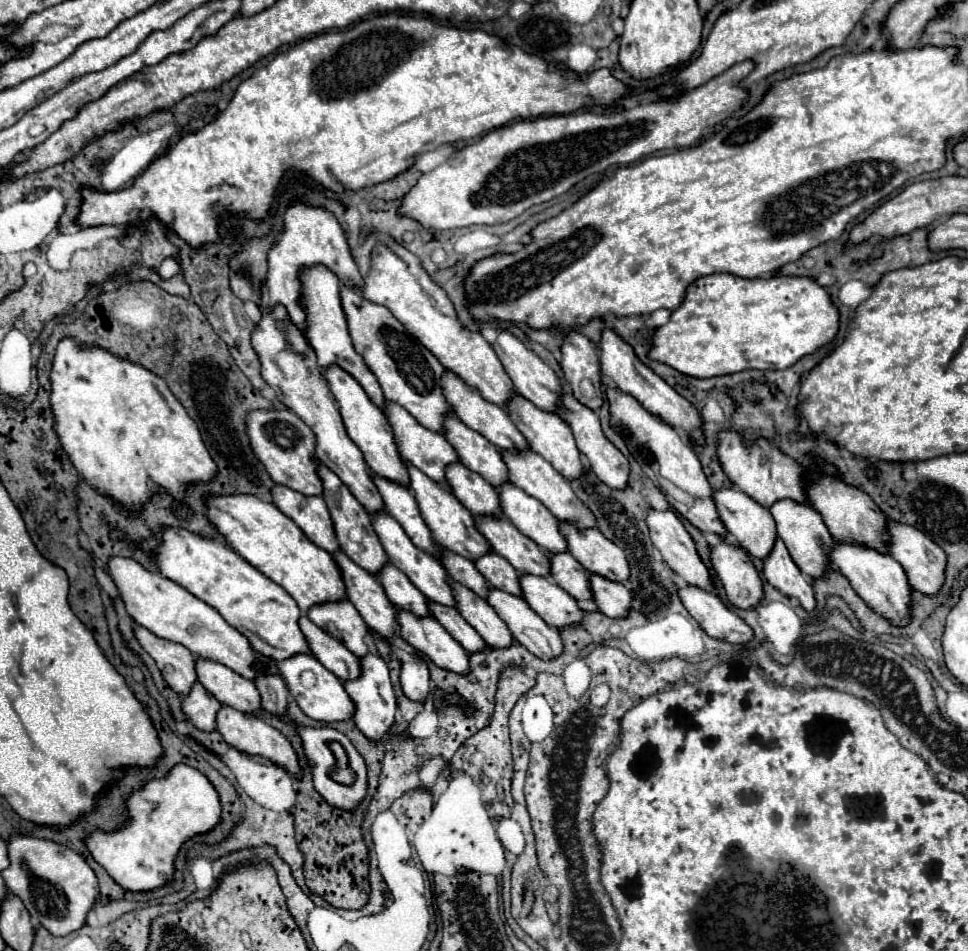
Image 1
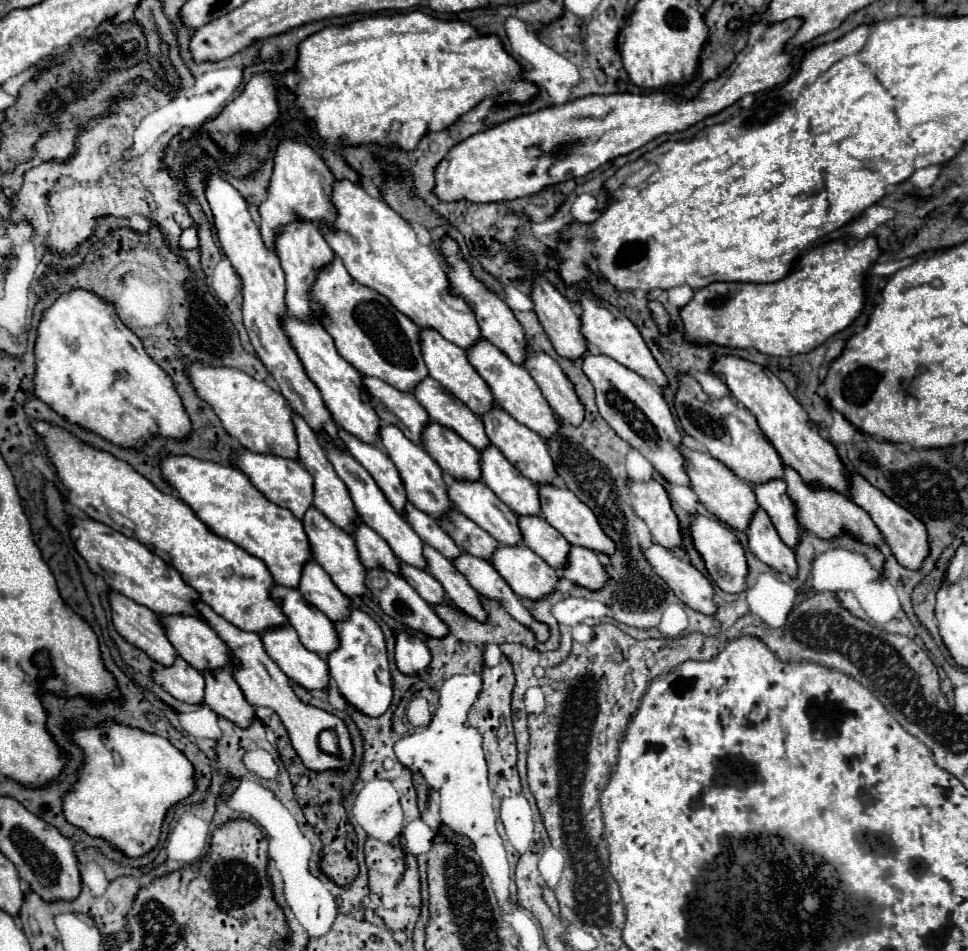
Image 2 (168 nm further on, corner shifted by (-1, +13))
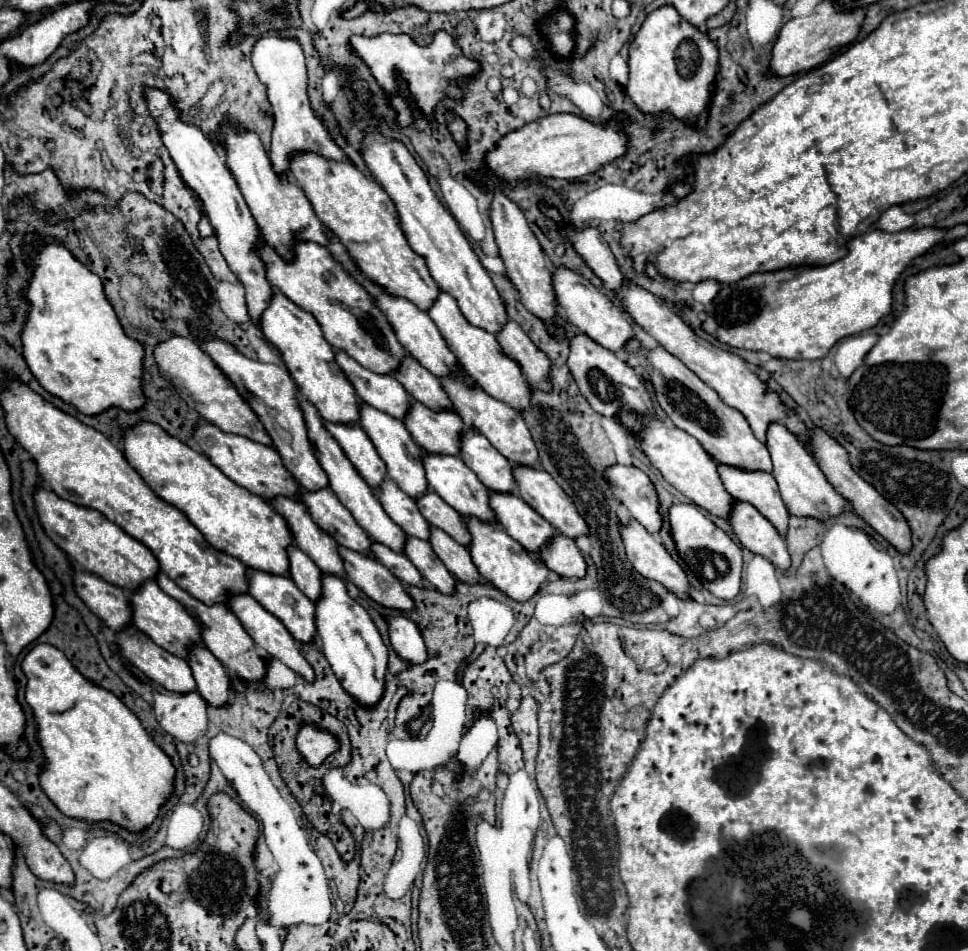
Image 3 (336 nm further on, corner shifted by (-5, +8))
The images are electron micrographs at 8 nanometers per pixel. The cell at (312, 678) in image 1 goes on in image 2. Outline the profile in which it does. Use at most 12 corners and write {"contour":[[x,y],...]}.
{"contour":[[292,626],[262,636],[268,656],[306,690],[326,690],[328,662]]}

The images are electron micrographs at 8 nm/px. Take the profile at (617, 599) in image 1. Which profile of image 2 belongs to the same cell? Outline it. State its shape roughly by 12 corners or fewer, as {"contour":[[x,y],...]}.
{"contour":[[572,546],[562,576],[592,592],[610,574],[592,550]]}

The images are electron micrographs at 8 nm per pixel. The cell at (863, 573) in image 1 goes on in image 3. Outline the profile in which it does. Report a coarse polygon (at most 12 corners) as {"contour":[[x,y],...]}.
{"contour":[[780,421],[766,447],[790,515],[846,509],[808,449]]}

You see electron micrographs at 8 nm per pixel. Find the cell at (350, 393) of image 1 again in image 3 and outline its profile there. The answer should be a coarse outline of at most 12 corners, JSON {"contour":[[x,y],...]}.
{"contour":[[280,289],[260,315],[298,391],[324,421],[360,399],[318,321]]}

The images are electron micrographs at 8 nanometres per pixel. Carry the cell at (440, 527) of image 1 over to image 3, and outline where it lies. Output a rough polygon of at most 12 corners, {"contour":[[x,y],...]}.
{"contour":[[360,403],[358,423],[412,499],[426,493],[420,447],[400,419]]}

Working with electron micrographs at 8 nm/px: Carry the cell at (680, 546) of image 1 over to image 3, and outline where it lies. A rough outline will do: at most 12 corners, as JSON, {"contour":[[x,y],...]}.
{"contour":[[610,465],[614,497],[650,533],[662,517],[652,481],[630,465]]}

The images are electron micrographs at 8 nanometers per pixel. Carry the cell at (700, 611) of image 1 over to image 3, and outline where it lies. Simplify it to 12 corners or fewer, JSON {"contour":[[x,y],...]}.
{"contour":[[638,521],[620,525],[634,569],[688,597],[688,577]]}

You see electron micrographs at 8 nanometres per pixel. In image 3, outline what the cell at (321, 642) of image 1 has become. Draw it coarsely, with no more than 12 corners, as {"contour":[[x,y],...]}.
{"contour":[[248,569],[248,593],[300,643],[316,635],[314,603],[290,577]]}

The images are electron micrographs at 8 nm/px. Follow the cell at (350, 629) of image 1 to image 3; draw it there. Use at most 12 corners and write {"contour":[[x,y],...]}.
{"contour":[[296,545],[290,579],[310,601],[322,593],[322,571]]}

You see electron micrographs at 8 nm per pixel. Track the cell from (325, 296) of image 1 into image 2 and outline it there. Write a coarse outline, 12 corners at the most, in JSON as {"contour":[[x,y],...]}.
{"contour":[[292,222],[276,236],[286,274],[286,308],[320,322],[308,288],[334,252],[312,222]]}

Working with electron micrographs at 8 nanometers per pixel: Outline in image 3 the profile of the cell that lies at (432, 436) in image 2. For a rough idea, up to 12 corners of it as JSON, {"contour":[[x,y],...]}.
{"contour":[[416,399],[404,425],[422,449],[458,455],[466,429],[452,409]]}

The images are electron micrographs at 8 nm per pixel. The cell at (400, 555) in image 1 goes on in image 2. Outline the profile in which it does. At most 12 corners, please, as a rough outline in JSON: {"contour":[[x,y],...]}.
{"contour":[[318,436],[358,518],[426,570],[424,542],[348,452]]}

